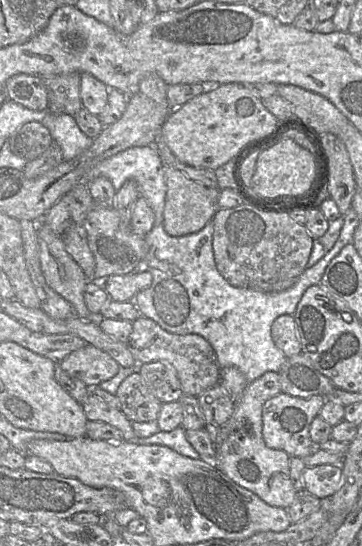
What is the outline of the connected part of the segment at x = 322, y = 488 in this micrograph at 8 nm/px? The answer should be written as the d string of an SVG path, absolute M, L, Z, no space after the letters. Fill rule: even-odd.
M309 466L303 471L303 490L319 499L333 495L342 482L341 466Z

